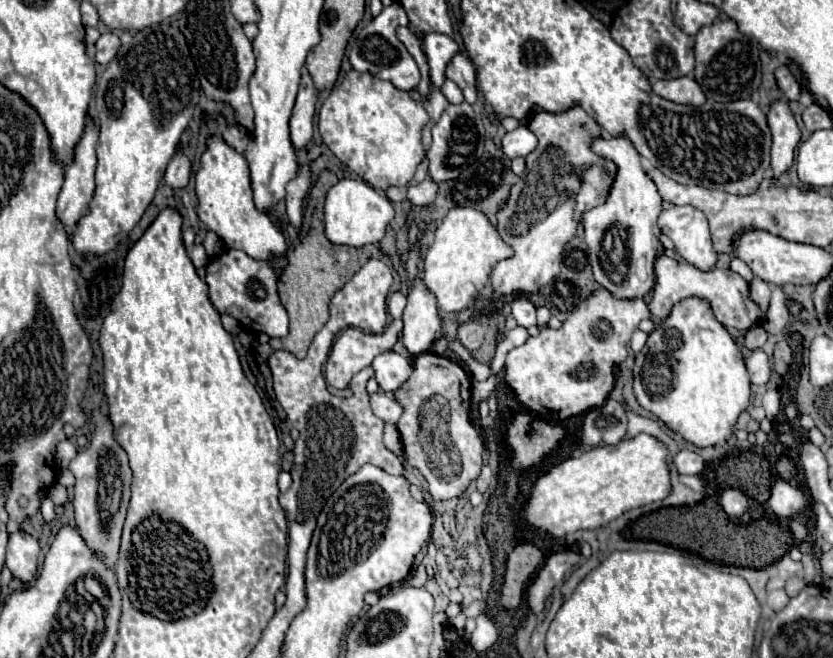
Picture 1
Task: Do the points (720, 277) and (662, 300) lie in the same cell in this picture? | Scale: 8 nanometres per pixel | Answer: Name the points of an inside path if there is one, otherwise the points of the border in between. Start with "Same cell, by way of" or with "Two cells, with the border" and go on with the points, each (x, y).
Same cell, by way of (666, 292)

